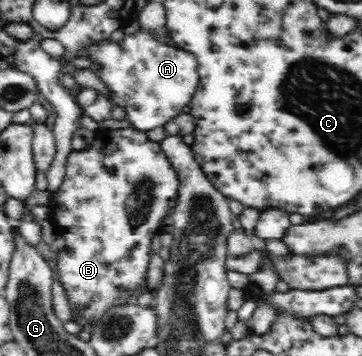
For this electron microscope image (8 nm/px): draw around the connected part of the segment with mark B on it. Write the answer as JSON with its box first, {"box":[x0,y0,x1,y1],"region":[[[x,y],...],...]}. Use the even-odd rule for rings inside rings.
{"box":[46,126,181,329],"region":[[[132,126],[113,130],[97,130],[95,141],[89,147],[68,153],[65,162],[64,182],[58,192],[54,193],[52,205],[47,210],[46,217],[59,229],[60,235],[66,240],[66,246],[58,252],[58,265],[56,266],[58,268],[58,280],[60,280],[62,288],[66,290],[64,296],[66,296],[66,300],[69,302],[71,312],[86,323],[86,329],[98,325],[103,320],[103,314],[108,312],[110,308],[135,304],[135,300],[138,297],[136,296],[136,290],[142,288],[142,284],[147,280],[152,242],[161,233],[160,226],[162,226],[162,222],[173,216],[174,208],[177,206],[181,180],[179,180],[176,169],[170,163],[170,159],[166,156],[164,150],[162,150],[161,143],[148,138],[147,133]]]}

